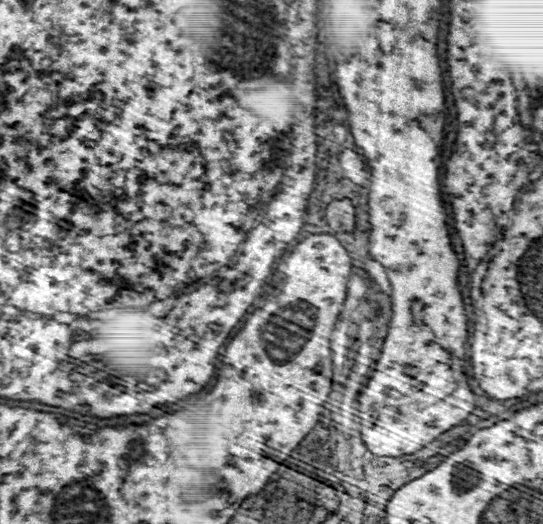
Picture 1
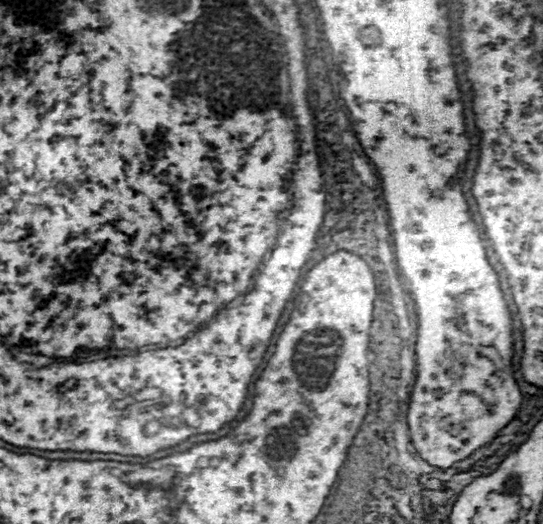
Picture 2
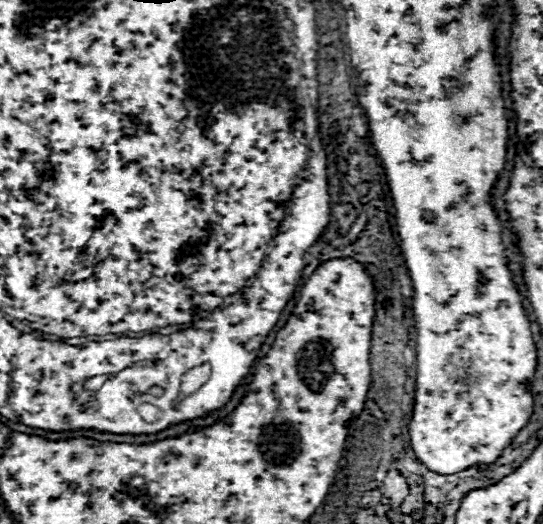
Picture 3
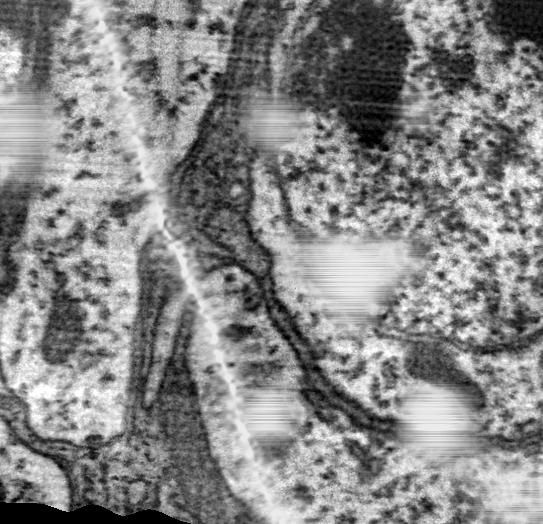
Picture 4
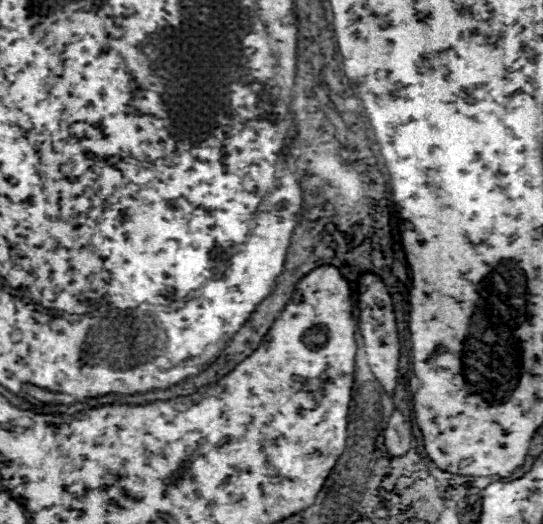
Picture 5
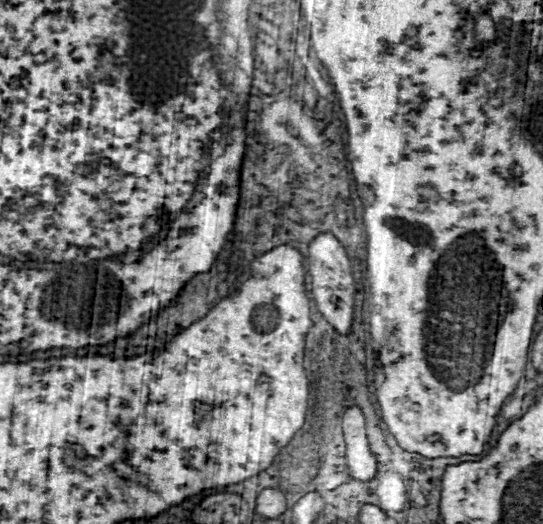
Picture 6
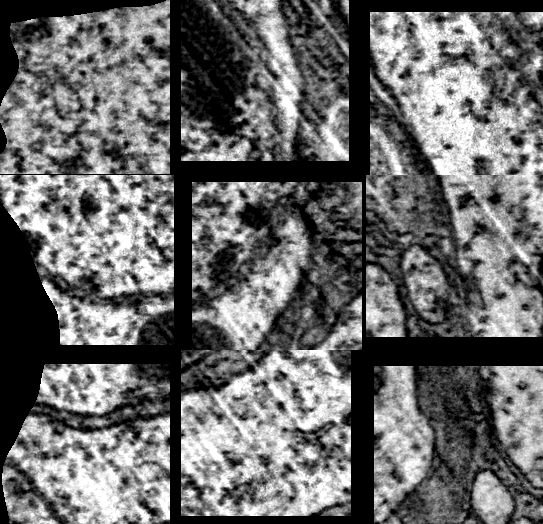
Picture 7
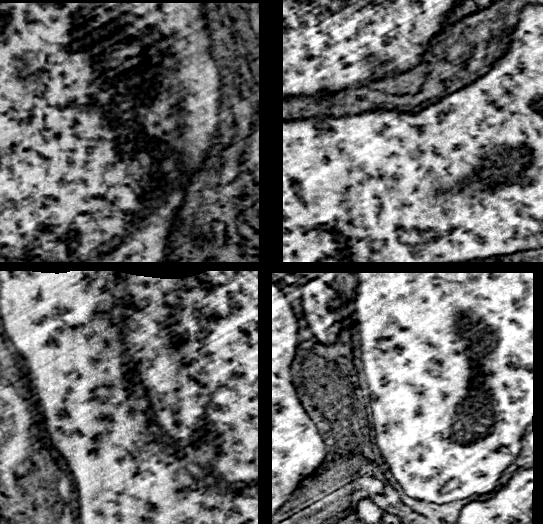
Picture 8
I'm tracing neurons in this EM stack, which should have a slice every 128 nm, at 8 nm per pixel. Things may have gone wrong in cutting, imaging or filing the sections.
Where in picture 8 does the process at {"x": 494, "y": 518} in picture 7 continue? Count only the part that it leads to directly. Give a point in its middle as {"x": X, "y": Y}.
{"x": 369, "y": 514}

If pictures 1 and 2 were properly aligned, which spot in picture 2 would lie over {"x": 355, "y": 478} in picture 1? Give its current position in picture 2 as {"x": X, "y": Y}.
{"x": 408, "y": 492}

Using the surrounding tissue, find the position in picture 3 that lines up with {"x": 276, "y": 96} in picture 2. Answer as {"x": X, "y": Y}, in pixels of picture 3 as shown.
{"x": 296, "y": 96}

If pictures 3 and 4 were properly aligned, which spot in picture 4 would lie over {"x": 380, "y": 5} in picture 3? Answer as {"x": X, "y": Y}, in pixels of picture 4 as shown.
{"x": 198, "y": 4}

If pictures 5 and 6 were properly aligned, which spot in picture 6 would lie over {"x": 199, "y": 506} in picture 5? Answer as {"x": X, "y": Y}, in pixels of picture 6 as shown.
{"x": 152, "y": 475}

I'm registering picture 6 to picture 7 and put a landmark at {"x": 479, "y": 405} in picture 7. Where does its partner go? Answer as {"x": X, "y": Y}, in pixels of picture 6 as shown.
{"x": 363, "y": 368}

